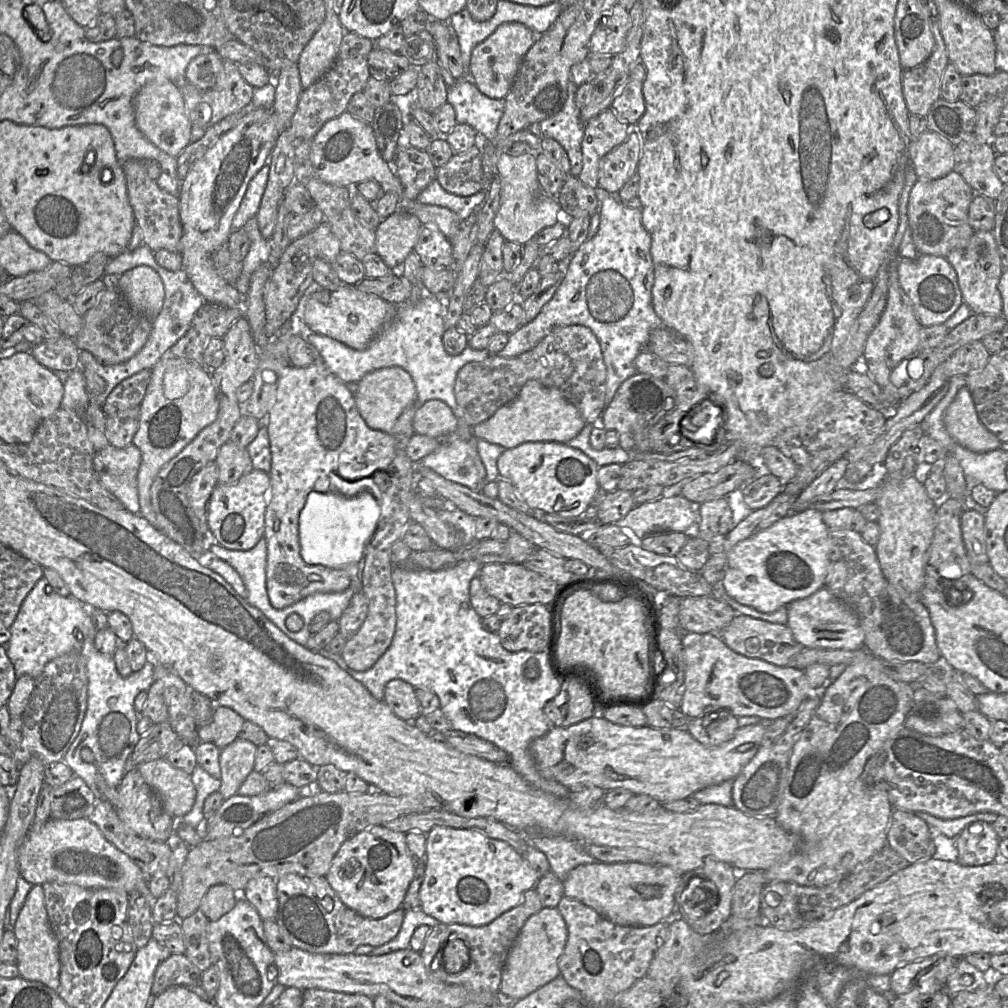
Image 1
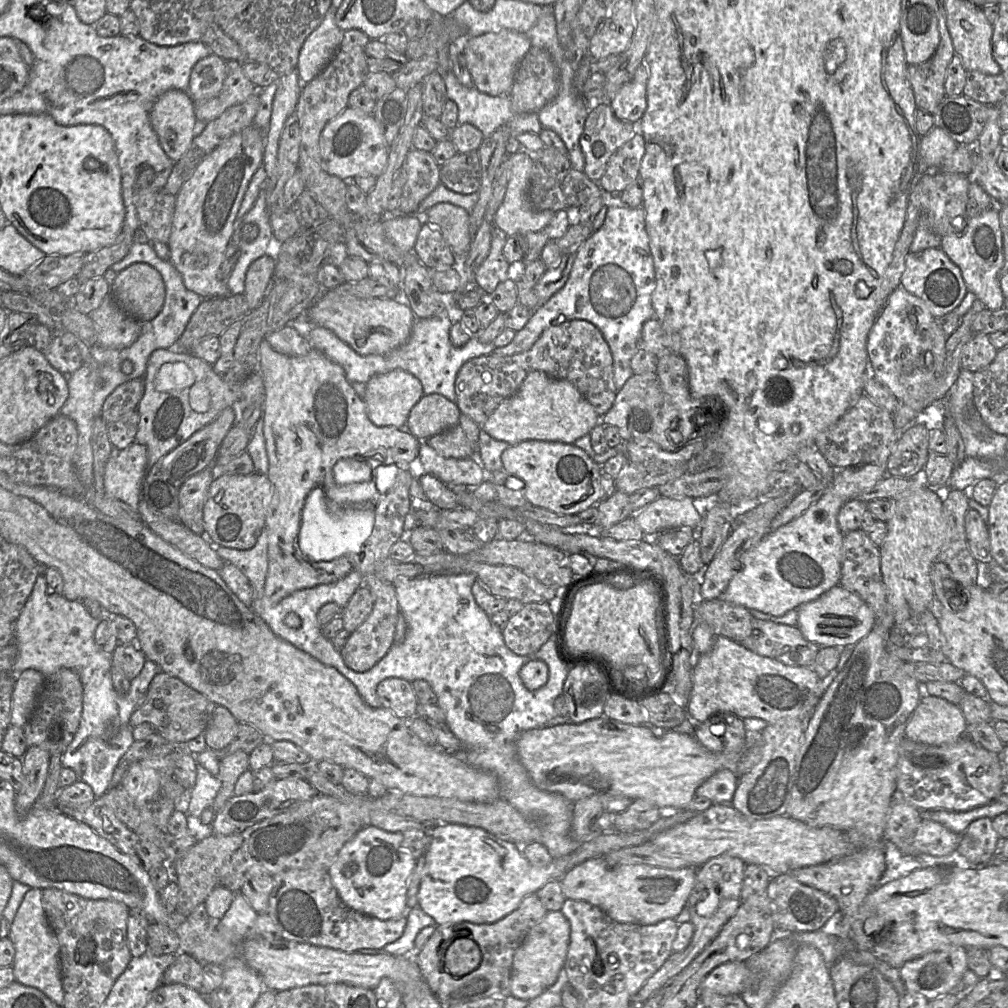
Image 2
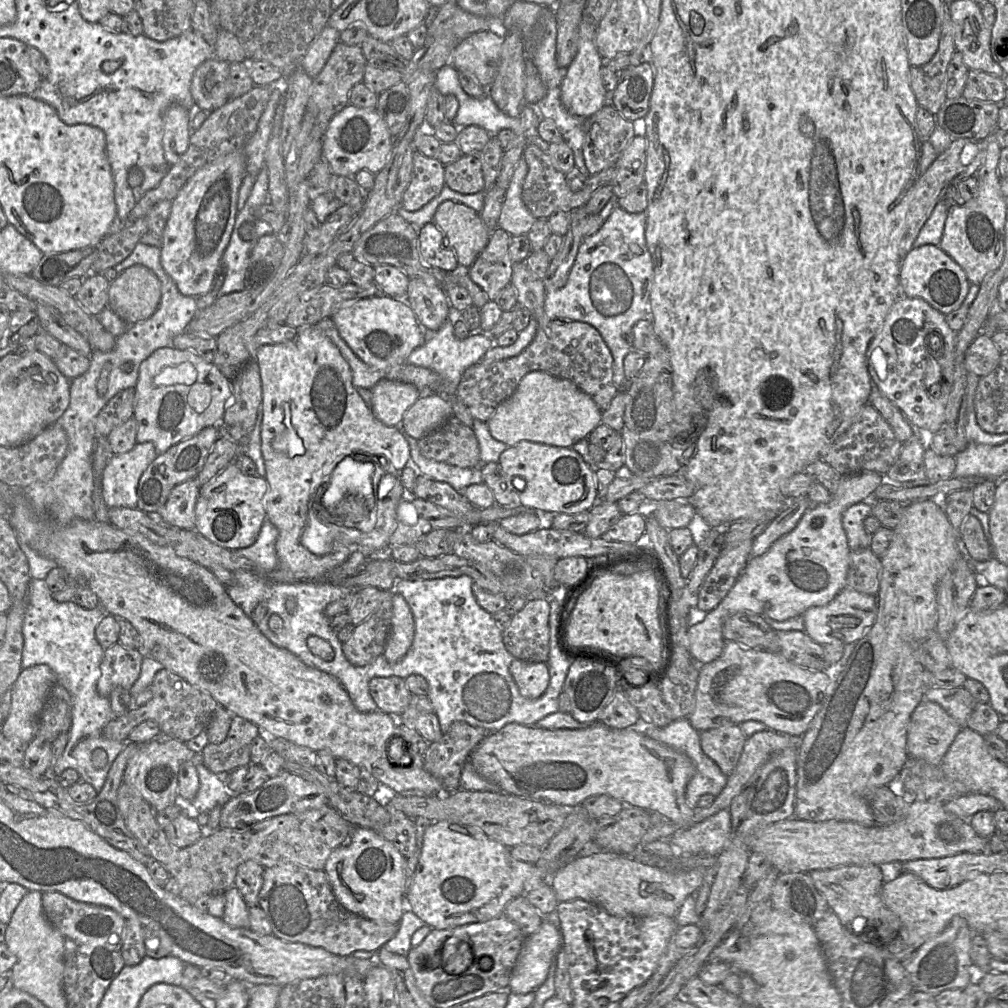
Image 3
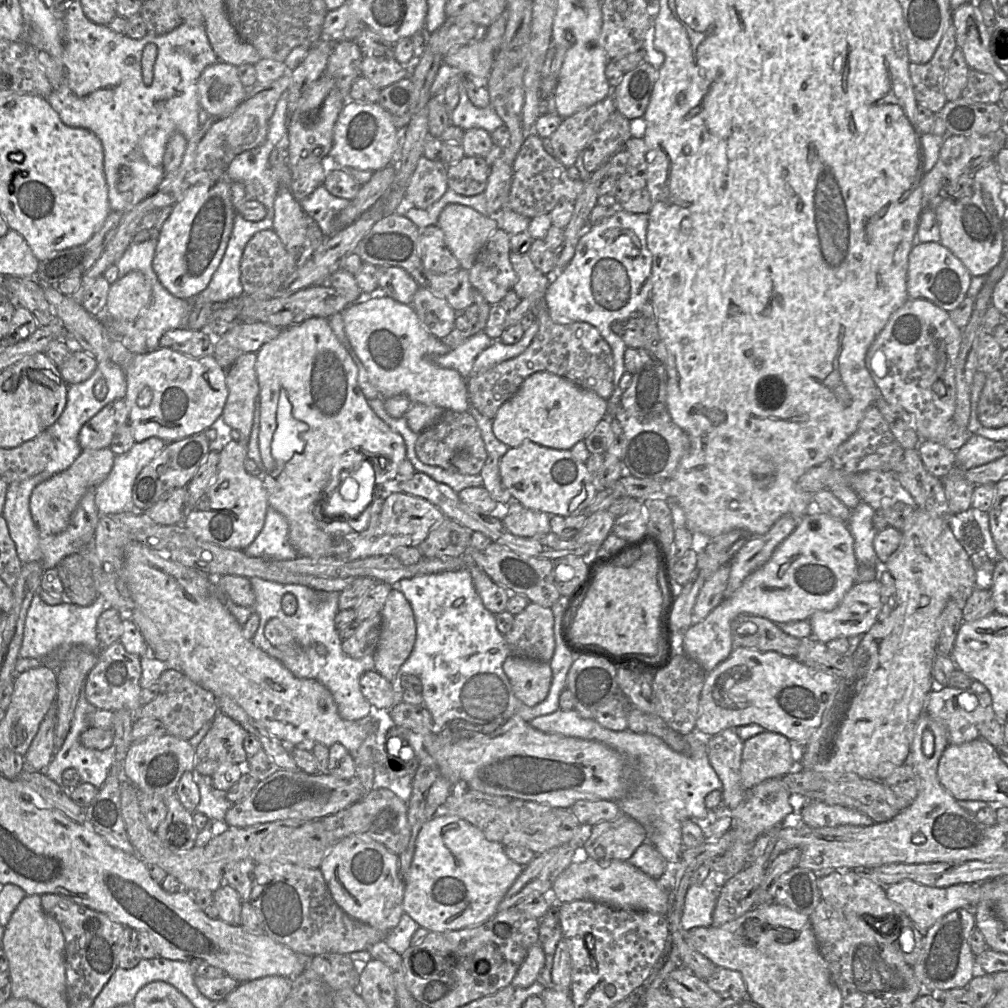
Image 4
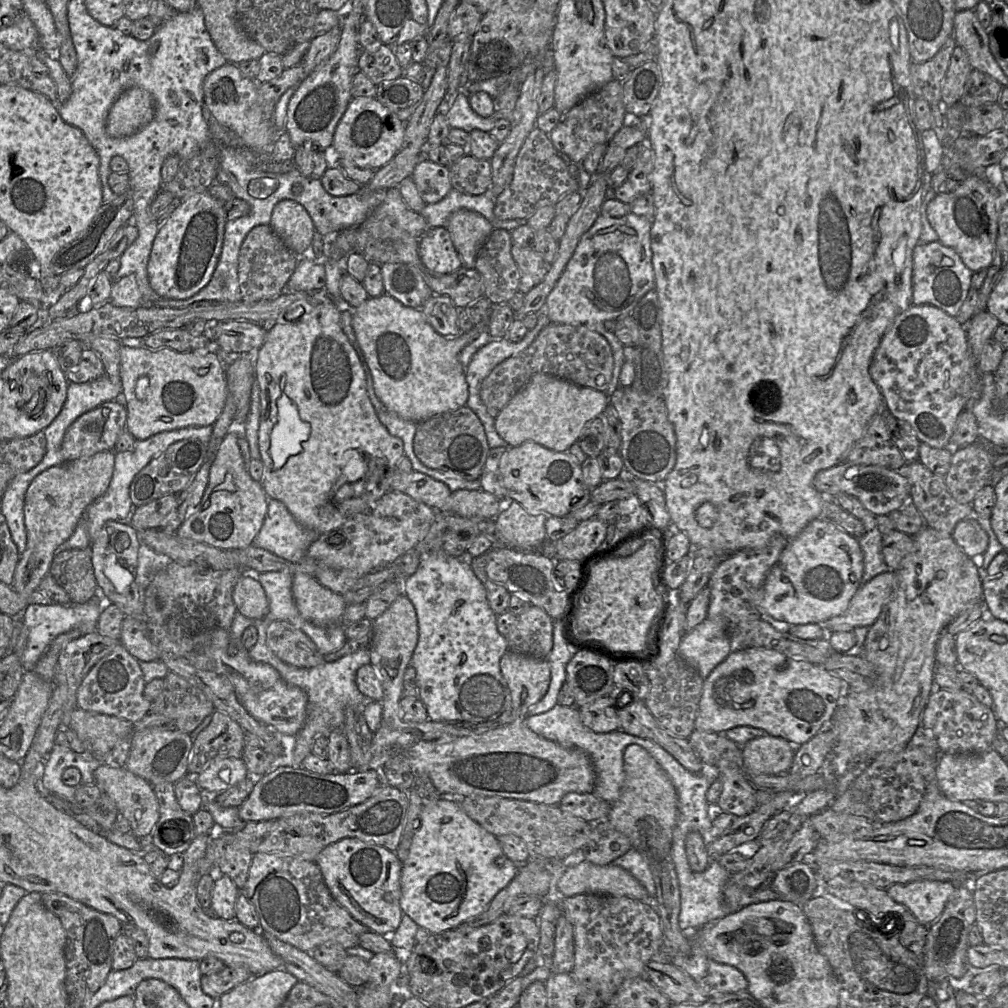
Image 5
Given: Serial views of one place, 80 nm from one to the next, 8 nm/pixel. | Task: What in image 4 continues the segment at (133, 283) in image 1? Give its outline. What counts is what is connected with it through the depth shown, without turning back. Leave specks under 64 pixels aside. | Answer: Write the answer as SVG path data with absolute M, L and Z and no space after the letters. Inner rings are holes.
M131 271L110 285L106 313L115 319L136 320L151 301L151 286L140 271Z

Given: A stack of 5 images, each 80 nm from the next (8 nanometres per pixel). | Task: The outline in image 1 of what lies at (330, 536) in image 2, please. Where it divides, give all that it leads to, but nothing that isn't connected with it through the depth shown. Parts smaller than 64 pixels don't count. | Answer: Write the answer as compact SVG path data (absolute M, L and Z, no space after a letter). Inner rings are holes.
M334 485L311 491L299 517L299 544L303 560L310 565L342 568L361 563L370 537L374 533L381 507L369 492L348 497Z

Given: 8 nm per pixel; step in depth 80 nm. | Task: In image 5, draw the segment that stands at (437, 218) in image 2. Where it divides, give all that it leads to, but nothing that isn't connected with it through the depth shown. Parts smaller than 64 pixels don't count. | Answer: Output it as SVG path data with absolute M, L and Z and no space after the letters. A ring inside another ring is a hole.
M461 209L450 216L446 229L462 266L473 269L481 246L494 230L493 225L481 214Z

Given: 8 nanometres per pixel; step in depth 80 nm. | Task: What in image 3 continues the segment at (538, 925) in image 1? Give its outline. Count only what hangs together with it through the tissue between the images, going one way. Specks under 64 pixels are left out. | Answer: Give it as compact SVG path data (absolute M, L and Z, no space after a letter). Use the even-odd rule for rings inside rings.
M544 918L540 927L523 943L510 977L509 991L518 994L535 991L546 980L552 959L556 957L561 948L562 934L559 926Z

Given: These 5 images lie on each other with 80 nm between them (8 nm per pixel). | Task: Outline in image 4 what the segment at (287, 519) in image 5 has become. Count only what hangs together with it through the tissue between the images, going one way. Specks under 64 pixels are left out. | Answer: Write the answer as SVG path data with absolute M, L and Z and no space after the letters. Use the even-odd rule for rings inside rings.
M270 506L262 530L244 553L268 560L292 560L299 557L289 542L289 525L286 518Z

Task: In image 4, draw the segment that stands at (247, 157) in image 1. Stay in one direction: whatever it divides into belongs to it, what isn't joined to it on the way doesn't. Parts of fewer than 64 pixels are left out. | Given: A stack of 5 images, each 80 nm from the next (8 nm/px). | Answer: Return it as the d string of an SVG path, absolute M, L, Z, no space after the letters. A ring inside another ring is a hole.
M227 178L212 184L197 184L189 188L173 205L173 210L158 232L152 268L160 283L174 296L192 299L210 283L227 248L236 215L232 203L231 181Z

